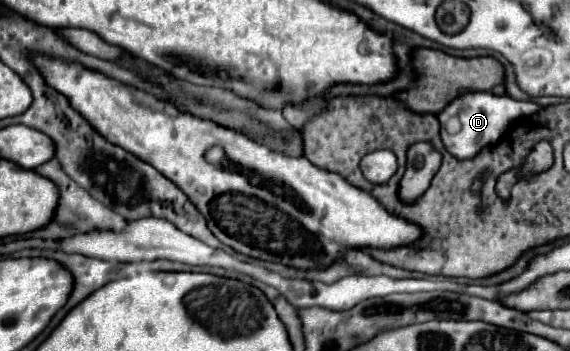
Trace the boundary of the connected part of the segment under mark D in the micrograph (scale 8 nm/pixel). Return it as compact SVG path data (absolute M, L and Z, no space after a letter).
M468 92L466 96L452 100L452 104L448 104L438 114L438 120L442 124L442 142L452 156L458 156L460 160L464 160L464 158L478 154L486 144L496 142L512 120L516 120L520 116L536 114L540 110L544 110L544 106L540 106L536 102L514 100L510 96L496 96L496 94L488 94L488 92Z

